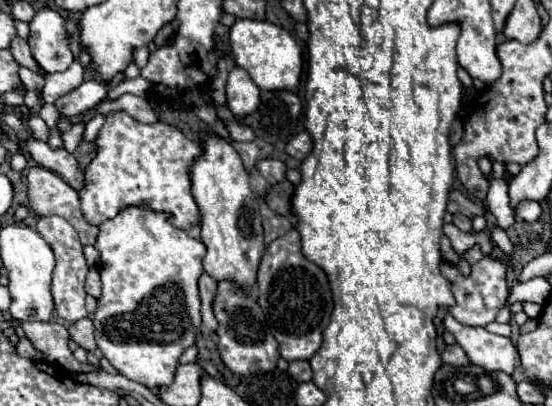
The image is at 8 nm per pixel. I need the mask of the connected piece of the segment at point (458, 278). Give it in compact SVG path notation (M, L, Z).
M484 255L478 263L474 263L468 277L462 275L456 265L452 265L448 261L442 261L440 263L440 273L450 283L452 293L456 297L456 305L446 307L444 311L450 313L454 319L458 319L464 325L486 327L488 323L492 323L496 319L498 311L506 305L506 299L508 299L508 293L510 293L508 283L506 283L506 271L508 271L508 263L498 261L496 257L490 257L490 255Z

